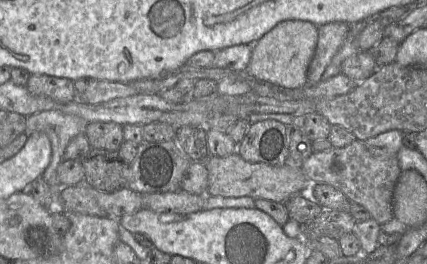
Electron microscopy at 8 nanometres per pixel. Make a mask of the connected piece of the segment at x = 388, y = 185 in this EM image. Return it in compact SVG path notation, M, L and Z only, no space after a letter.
M355 140L343 148L332 147L327 151L313 152L300 165L310 184L328 184L340 190L350 202L366 208L380 226L393 217L393 192L402 173L396 156L373 156L365 141Z

